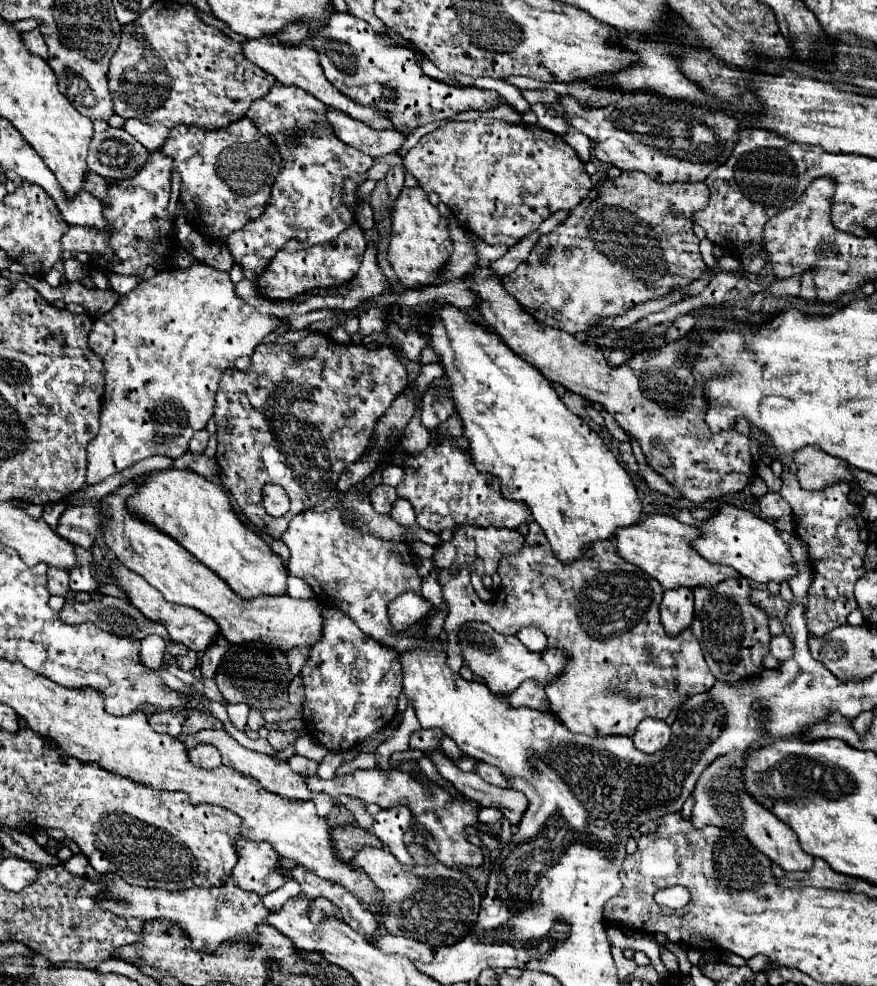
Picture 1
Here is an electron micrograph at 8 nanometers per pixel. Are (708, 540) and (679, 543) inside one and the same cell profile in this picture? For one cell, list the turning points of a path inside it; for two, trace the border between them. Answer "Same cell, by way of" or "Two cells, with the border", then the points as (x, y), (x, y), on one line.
Two cells, with the border (696, 528), (698, 529), (698, 537), (692, 541), (692, 547), (705, 560), (730, 566), (740, 575)

